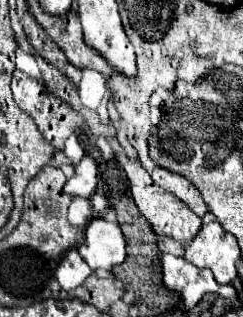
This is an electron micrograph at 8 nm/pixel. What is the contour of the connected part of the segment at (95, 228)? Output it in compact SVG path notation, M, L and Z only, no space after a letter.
M103 218L91 220L85 230L85 242L79 246L79 254L91 270L113 270L119 266L127 256L119 224Z

